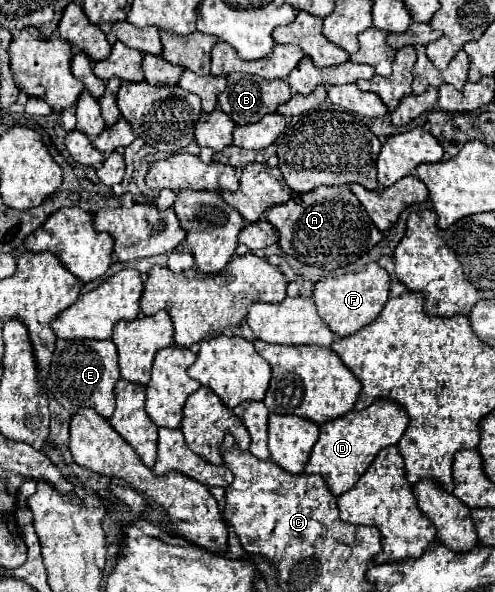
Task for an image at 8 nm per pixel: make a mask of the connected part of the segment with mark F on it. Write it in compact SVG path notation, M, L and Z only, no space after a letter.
M378 263L366 265L360 273L346 273L340 277L324 277L314 285L312 301L324 323L338 335L348 337L368 323L372 323L384 309L390 297L390 275Z

